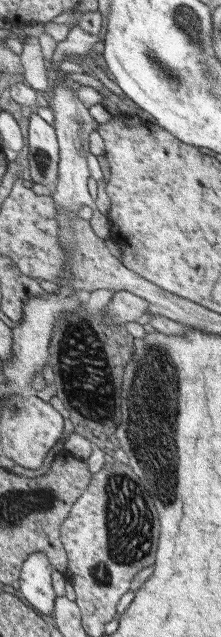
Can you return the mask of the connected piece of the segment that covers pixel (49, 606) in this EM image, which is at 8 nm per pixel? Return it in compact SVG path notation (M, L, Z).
M43 552L30 554L19 576L19 594L43 615L52 614L55 593L51 586L51 571L55 570Z

